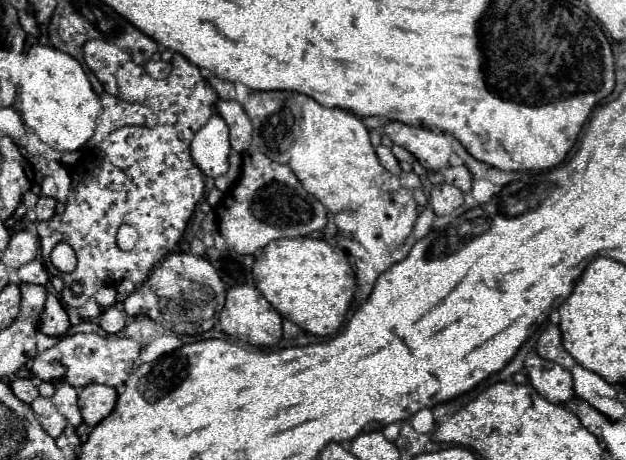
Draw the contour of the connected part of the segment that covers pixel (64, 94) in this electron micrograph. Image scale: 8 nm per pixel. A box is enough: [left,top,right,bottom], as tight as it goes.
[19,45,101,153]

